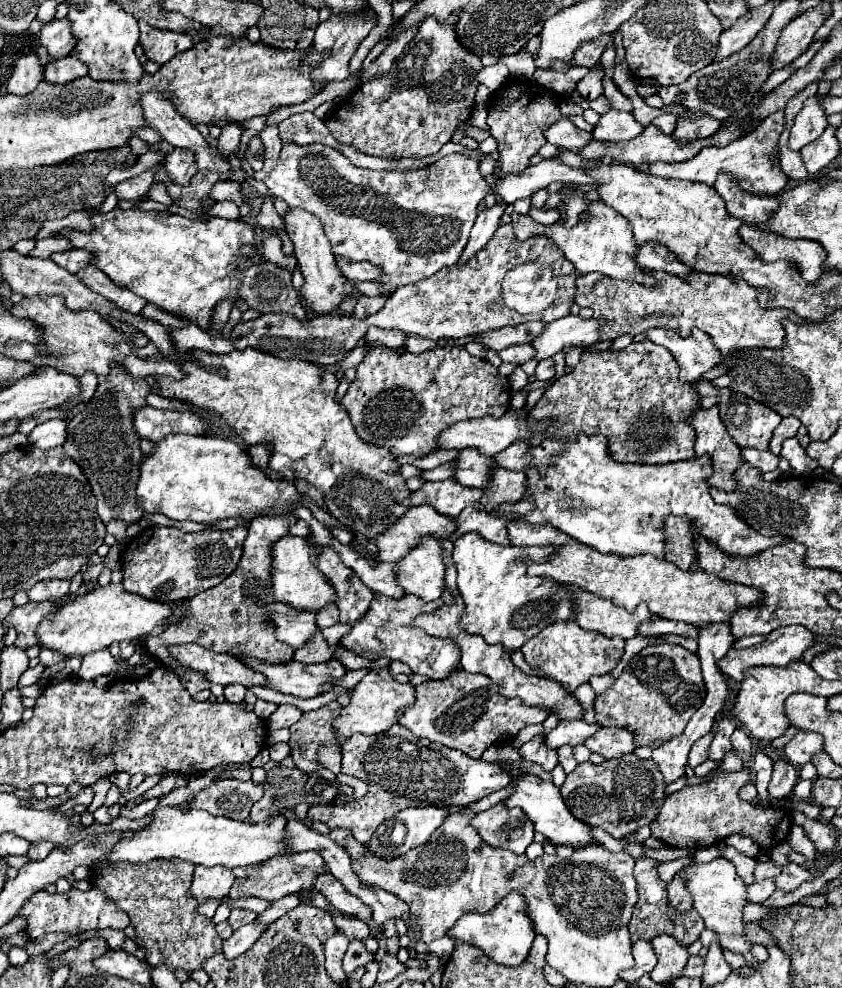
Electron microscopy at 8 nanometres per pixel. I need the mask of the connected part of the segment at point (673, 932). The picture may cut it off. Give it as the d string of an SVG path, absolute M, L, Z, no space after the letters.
M642 858L642 862L638 860L636 866L634 866L634 878L638 882L638 904L634 908L634 914L632 914L632 920L628 924L628 930L630 930L630 936L632 936L632 942L636 940L652 940L654 936L660 936L660 934L668 934L672 938L678 940L678 944L682 946L690 946L694 940L698 940L700 932L704 930L704 924L702 924L702 918L698 916L698 912L694 914L692 910L686 912L686 914L680 914L678 910L670 908L668 906L668 896L666 896L666 884L658 878L658 872L656 872L656 860L652 858Z

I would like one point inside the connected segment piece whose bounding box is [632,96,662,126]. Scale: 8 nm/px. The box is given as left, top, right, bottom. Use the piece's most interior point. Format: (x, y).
(645, 114)

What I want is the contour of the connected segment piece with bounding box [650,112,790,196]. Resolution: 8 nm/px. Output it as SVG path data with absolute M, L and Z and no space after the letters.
M774 112L766 120L762 120L762 124L758 124L758 128L754 128L752 132L744 134L742 138L730 142L728 146L702 148L700 154L696 154L694 158L680 162L680 164L652 164L650 174L660 176L660 178L680 178L680 180L702 182L702 184L714 186L718 172L734 172L742 190L754 192L758 196L774 196L774 194L782 192L790 180L778 166L774 166L774 160L778 158L778 154L776 154L778 138L784 128L786 128L784 112Z

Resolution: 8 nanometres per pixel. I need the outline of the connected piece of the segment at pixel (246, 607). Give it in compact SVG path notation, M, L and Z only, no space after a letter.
M282 514L282 516L256 516L252 518L248 526L248 538L244 542L244 556L238 564L238 568L218 586L198 592L194 598L188 600L186 616L178 624L170 624L170 630L162 632L162 636L150 636L142 642L146 642L146 650L150 656L154 656L160 664L172 664L178 672L178 678L182 678L184 688L196 696L202 690L210 688L208 680L202 680L202 676L194 676L194 672L186 672L184 668L178 668L174 660L166 660L166 648L170 644L184 644L184 642L196 642L208 650L214 652L228 652L228 654L240 654L240 656L254 656L272 664L282 664L282 660L292 660L294 650L288 644L278 644L274 640L274 632L262 624L262 604L270 604L274 600L270 596L270 544L274 540L280 540L288 534L288 528L298 518L294 514Z

